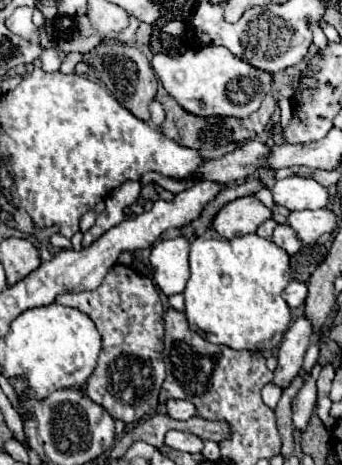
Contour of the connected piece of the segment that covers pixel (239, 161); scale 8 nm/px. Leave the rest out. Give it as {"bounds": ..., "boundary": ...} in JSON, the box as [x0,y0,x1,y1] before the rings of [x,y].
{"bounds":[157,142,265,194],"boundary":[[[245,142],[239,146],[235,152],[229,152],[219,158],[205,160],[193,176],[183,178],[183,180],[173,180],[173,178],[163,178],[157,174],[157,184],[171,190],[173,194],[179,194],[193,184],[201,180],[211,180],[219,184],[231,184],[239,178],[247,178],[261,166],[261,158],[265,158],[265,144],[261,142]]]}

